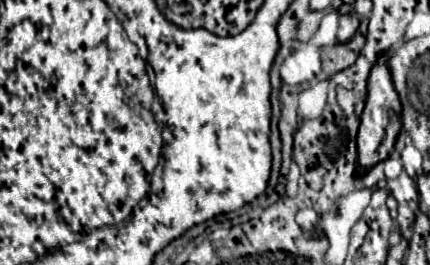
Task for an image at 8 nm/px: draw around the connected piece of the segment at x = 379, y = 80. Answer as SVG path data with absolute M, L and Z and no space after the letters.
M380 56L378 64L372 68L370 78L368 78L368 98L366 98L366 106L364 106L364 112L360 116L360 128L358 128L358 134L356 134L356 154L358 154L356 176L366 174L378 162L386 160L390 156L390 152L394 150L396 136L402 130L402 124L400 124L402 106L400 106L398 92L394 90L386 62L388 62L388 56Z

